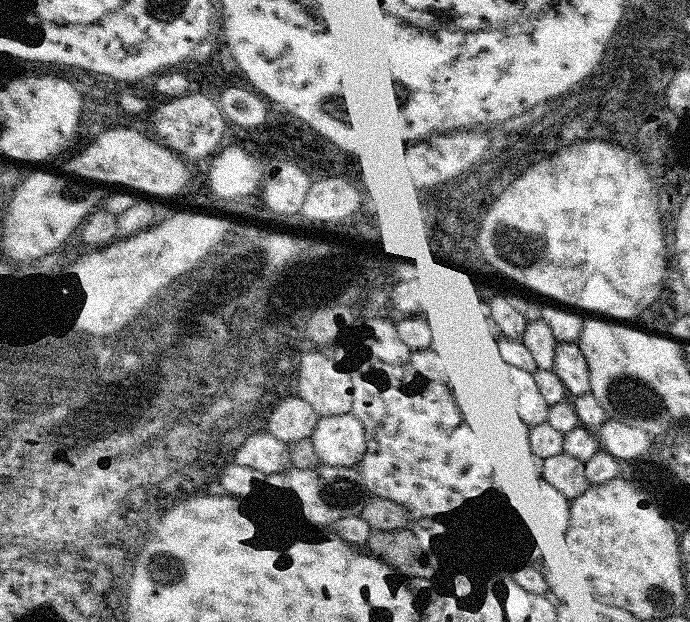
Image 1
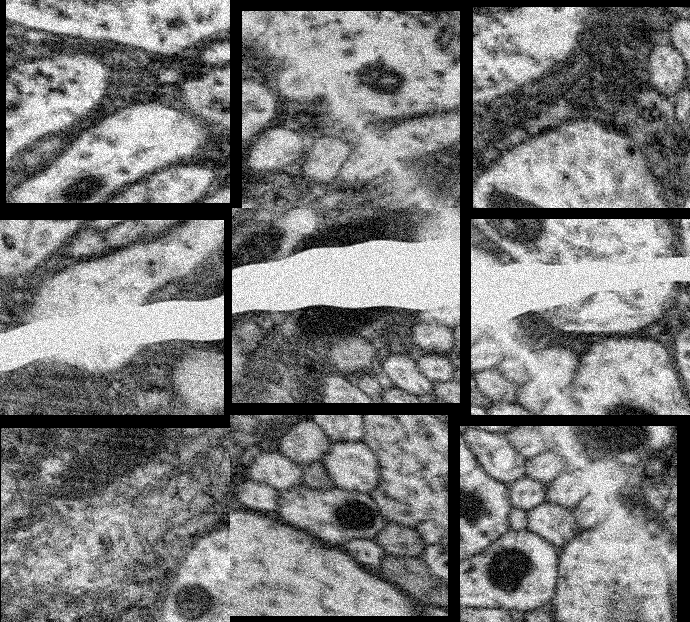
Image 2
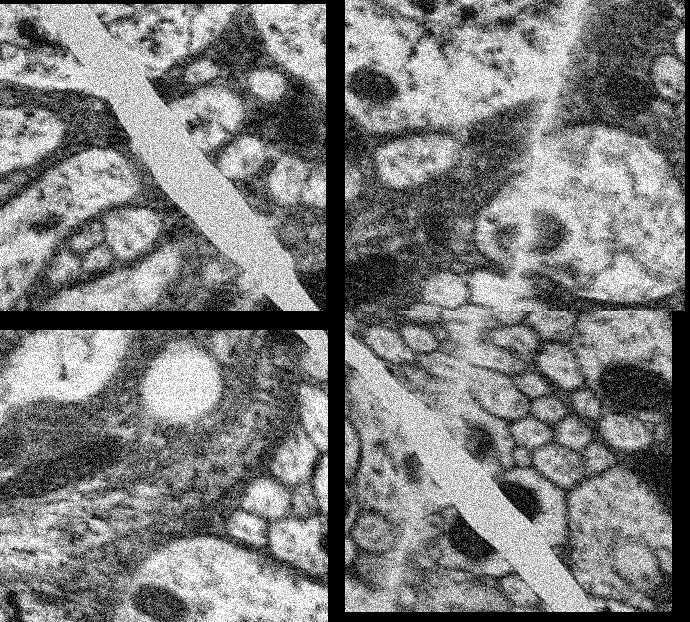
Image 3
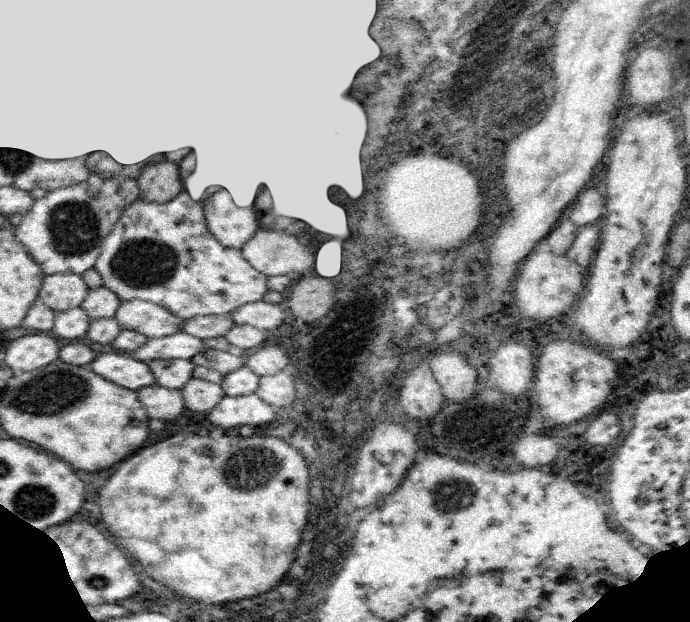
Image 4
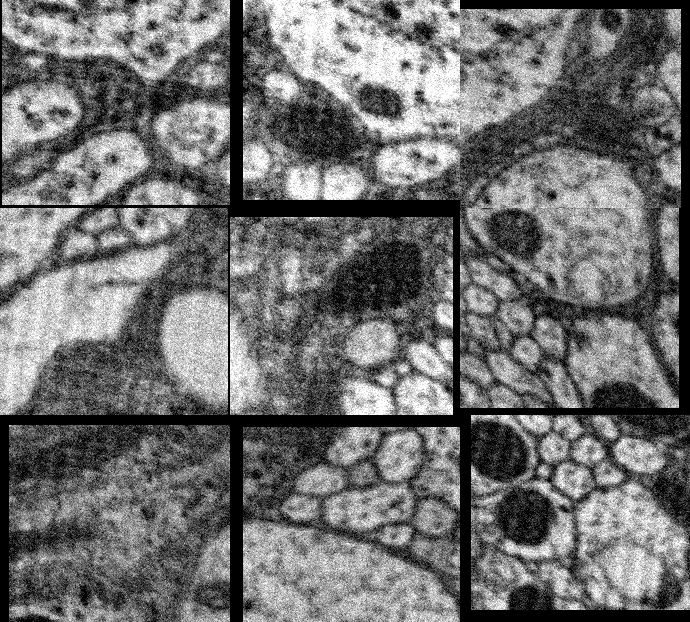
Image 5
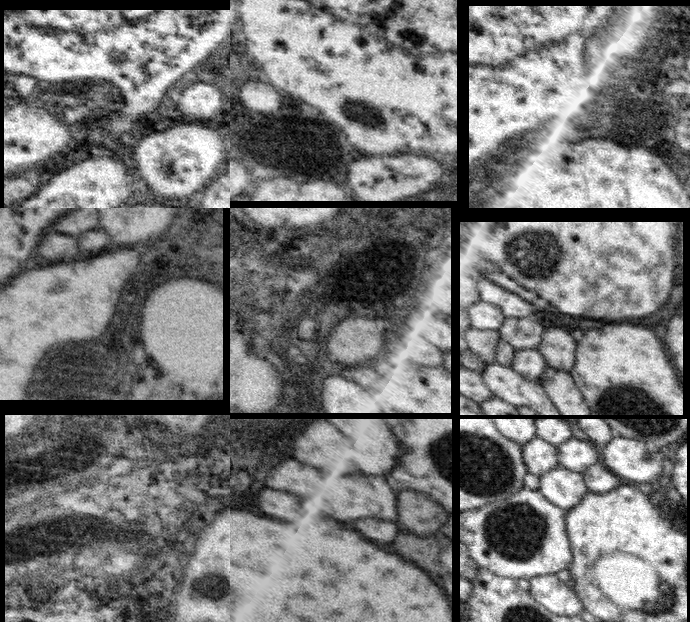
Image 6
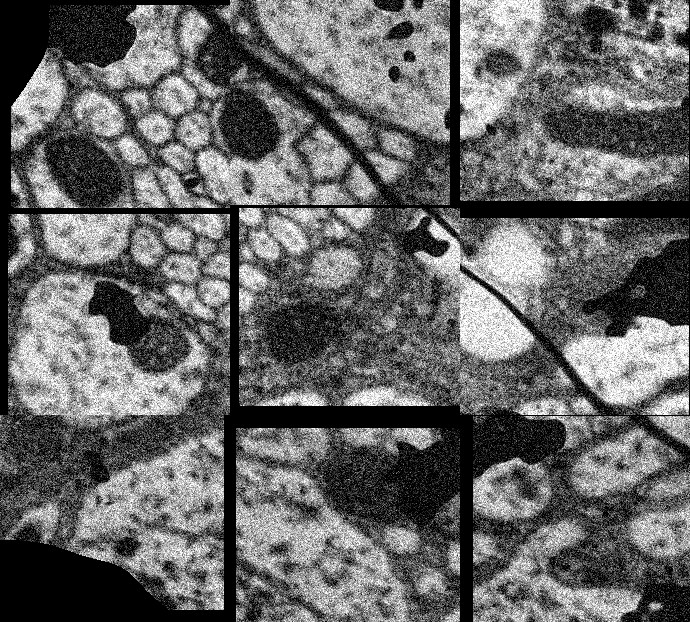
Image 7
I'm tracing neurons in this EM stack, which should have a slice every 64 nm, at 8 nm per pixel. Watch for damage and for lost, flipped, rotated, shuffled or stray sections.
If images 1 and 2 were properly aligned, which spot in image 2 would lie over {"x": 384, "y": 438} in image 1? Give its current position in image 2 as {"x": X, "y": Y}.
{"x": 395, "y": 467}

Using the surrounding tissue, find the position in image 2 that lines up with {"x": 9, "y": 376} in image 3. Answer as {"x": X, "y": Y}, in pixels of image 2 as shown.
{"x": 23, "y": 313}

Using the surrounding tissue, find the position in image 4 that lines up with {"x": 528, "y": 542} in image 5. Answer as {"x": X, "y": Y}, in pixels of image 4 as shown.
{"x": 53, "y": 209}

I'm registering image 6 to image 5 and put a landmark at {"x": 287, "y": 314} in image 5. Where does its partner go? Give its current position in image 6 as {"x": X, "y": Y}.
{"x": 270, "y": 308}

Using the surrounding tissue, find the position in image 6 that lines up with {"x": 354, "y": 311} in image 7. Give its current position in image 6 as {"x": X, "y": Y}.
{"x": 334, "y": 300}

